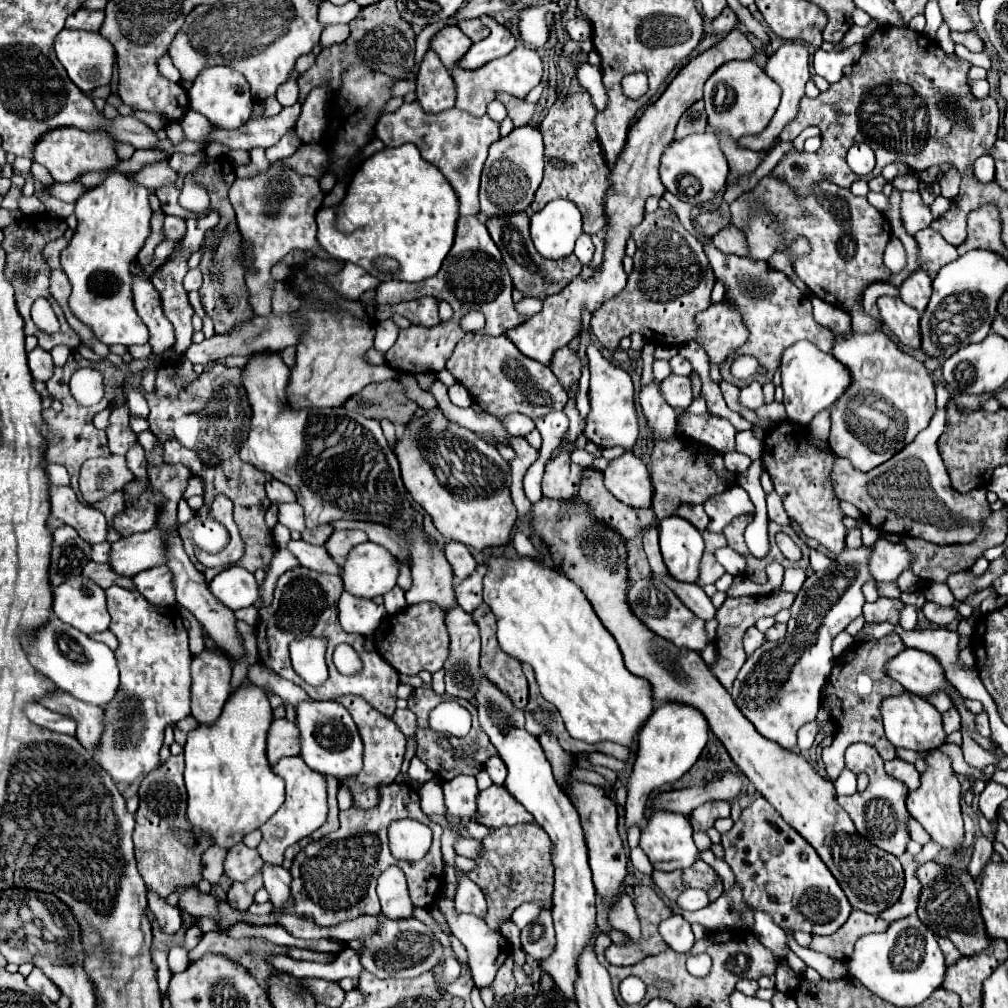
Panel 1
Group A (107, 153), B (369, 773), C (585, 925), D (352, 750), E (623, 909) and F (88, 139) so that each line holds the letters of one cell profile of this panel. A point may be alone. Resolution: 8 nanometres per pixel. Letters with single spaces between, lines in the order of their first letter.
A F
B
C
D
E

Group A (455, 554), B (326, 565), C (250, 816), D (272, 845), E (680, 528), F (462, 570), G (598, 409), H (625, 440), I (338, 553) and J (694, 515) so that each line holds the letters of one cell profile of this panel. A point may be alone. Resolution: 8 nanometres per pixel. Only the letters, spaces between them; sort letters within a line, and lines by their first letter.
A F
B
C
D
E
G H
I
J

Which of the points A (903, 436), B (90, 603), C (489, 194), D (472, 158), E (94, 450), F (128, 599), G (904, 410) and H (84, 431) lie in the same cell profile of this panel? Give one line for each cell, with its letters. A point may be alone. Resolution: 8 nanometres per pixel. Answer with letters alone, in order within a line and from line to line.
A G
B
C
D
E H
F

